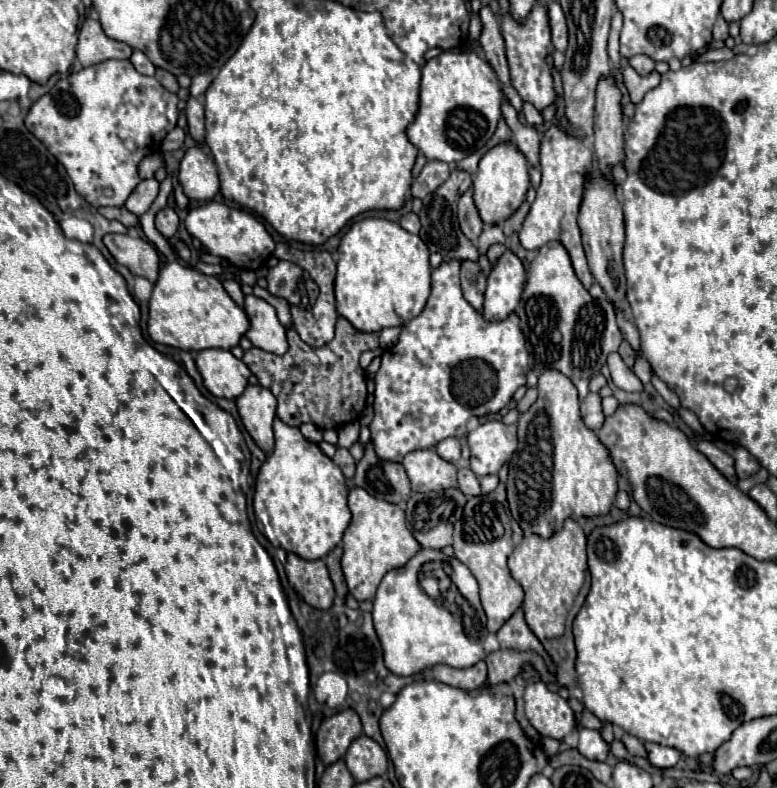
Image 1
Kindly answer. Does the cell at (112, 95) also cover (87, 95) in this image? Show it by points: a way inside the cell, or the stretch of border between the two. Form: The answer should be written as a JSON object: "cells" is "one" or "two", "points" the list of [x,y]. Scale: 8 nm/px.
{"cells":"one","points":[[99,95]]}

